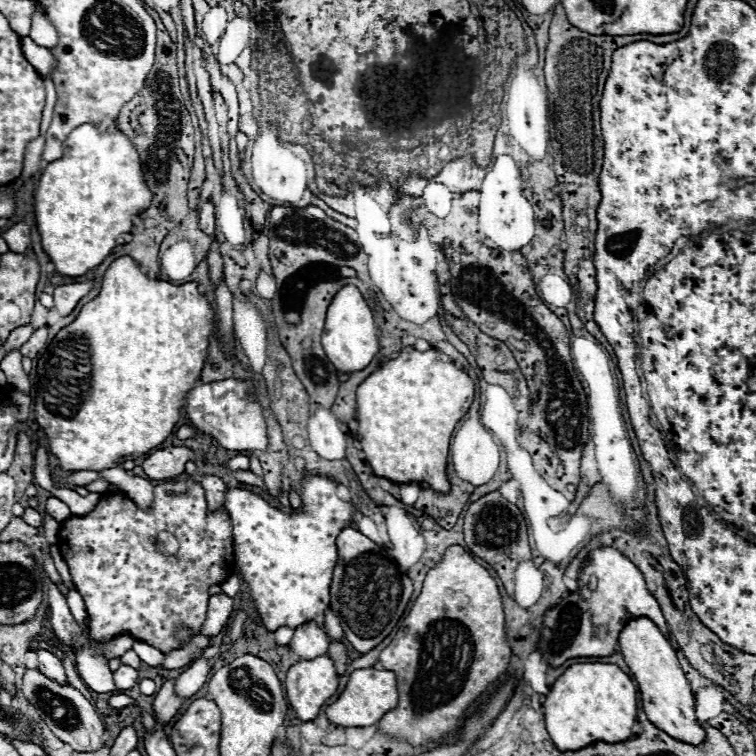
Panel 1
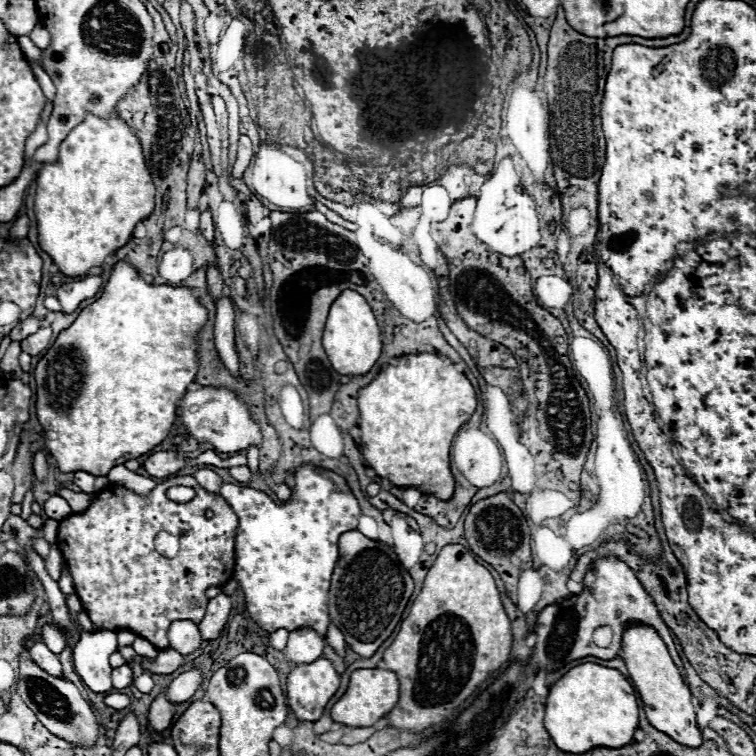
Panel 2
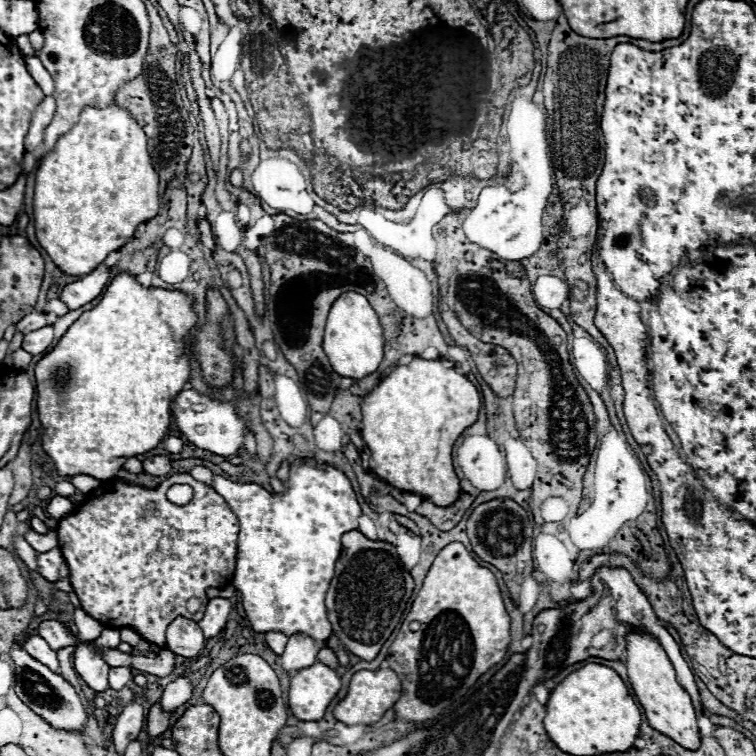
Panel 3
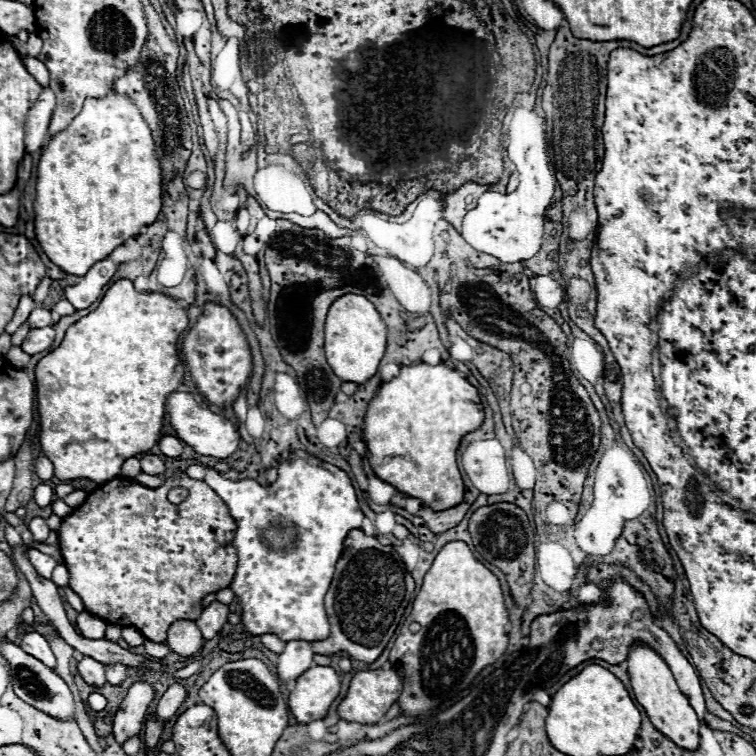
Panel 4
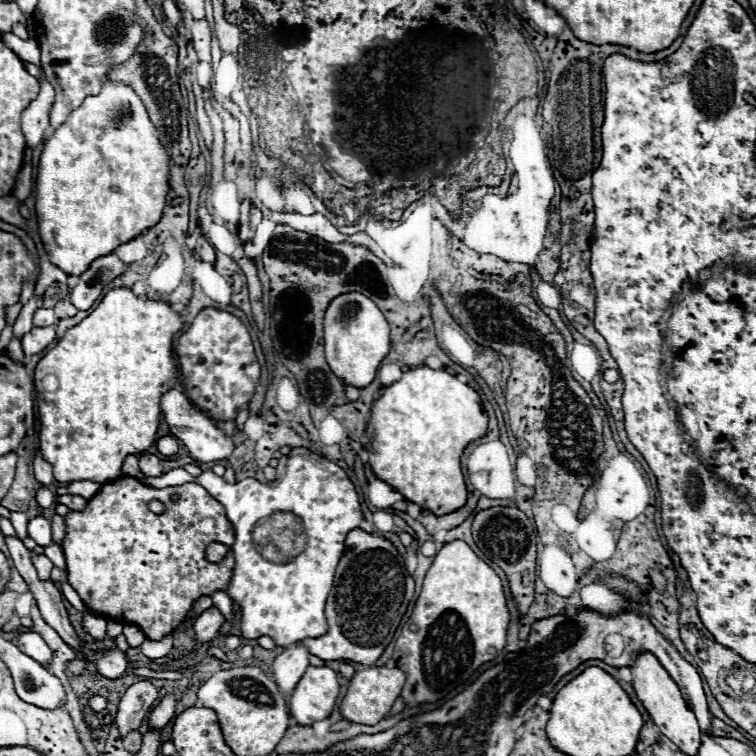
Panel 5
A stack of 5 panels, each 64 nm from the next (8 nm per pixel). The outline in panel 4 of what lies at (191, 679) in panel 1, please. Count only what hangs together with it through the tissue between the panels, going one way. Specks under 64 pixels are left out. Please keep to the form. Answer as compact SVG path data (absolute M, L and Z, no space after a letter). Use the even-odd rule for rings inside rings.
M172 684L172 686L164 692L164 696L160 698L160 702L158 702L158 706L156 706L158 718L160 718L160 720L168 720L168 718L180 708L180 704L186 700L186 696L188 696L188 690L186 690L182 684Z

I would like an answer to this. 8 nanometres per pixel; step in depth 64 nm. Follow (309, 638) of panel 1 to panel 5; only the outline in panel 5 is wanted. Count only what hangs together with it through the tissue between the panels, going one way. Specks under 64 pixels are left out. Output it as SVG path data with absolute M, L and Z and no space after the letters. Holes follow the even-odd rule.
M298 642L284 648L284 652L280 656L276 656L276 660L272 664L272 672L274 672L274 680L284 696L288 696L292 692L292 688L298 684L298 680L310 666L308 656L310 656L310 652Z

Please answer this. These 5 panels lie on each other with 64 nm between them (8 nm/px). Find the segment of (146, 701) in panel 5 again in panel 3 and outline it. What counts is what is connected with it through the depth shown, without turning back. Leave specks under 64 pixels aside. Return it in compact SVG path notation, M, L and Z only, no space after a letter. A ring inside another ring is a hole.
M134 696L130 704L124 706L124 712L118 716L118 722L114 726L114 746L118 754L124 754L126 746L138 738L144 724L144 712L142 712L142 698Z

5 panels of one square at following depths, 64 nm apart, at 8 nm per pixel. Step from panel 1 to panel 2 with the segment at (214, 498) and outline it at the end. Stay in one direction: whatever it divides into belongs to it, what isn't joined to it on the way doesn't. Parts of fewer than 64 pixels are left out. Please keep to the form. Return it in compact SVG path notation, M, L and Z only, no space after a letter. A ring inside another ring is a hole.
M200 470L200 472L196 472L194 474L194 478L200 482L200 486L202 488L206 488L210 494L218 494L218 490L220 490L220 486L222 486L222 478L216 474L216 472L212 472L212 470Z

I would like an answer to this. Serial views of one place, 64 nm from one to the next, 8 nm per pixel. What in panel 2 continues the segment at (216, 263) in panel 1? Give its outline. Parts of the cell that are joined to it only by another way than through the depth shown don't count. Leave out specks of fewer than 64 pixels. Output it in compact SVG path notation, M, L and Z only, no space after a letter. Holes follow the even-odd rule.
M208 266L208 290L210 290L210 296L214 300L220 298L222 294L222 288L224 288L224 280L222 280L222 274L220 274L220 266Z

